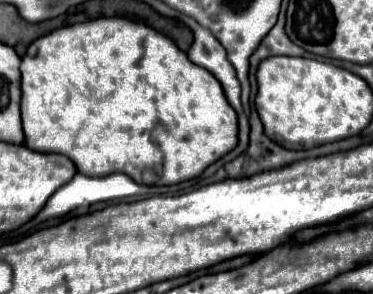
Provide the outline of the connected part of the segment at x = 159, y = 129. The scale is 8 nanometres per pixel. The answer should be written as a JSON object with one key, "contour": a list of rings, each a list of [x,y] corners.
{"contour":[[[99,17],[91,19],[85,23],[75,23],[67,25],[61,29],[51,31],[49,35],[39,37],[33,41],[27,49],[27,55],[21,61],[21,87],[23,87],[23,97],[21,97],[21,119],[25,135],[25,145],[31,147],[33,151],[39,153],[61,153],[67,155],[75,165],[77,171],[83,175],[111,175],[111,173],[125,173],[135,183],[141,185],[175,185],[193,177],[199,177],[211,163],[227,155],[235,145],[237,145],[237,113],[235,109],[227,103],[227,97],[223,95],[221,83],[211,75],[207,69],[195,65],[189,61],[187,53],[181,51],[175,41],[161,31],[155,31],[153,27],[145,23],[131,21],[127,17]]]}

